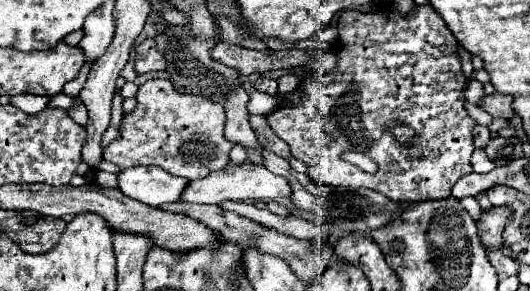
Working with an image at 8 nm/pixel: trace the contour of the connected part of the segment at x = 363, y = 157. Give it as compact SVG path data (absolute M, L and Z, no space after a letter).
M346 151L343 154L343 159L357 165L365 172L374 174L378 167L377 164L370 158L367 153L359 153L359 151Z

